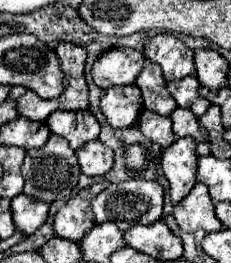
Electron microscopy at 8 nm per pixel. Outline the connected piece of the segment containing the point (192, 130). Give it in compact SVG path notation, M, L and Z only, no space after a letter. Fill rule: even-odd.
M176 108L170 116L172 120L172 132L176 138L182 136L192 136L196 140L196 154L198 156L208 156L210 154L210 144L208 144L208 132L200 128L198 118L194 118L188 110Z

